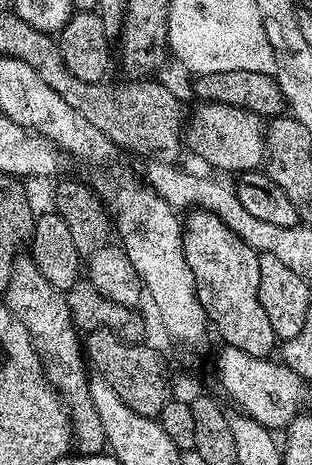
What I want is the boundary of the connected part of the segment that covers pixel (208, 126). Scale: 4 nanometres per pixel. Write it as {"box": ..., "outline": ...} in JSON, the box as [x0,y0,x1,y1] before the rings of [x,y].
{"box":[184,102,266,175],"outline":[[[210,102],[195,104],[194,114],[189,114],[188,128],[184,133],[184,145],[202,161],[214,169],[241,175],[257,170],[266,156],[264,121],[248,110],[237,109],[224,103]]]}

